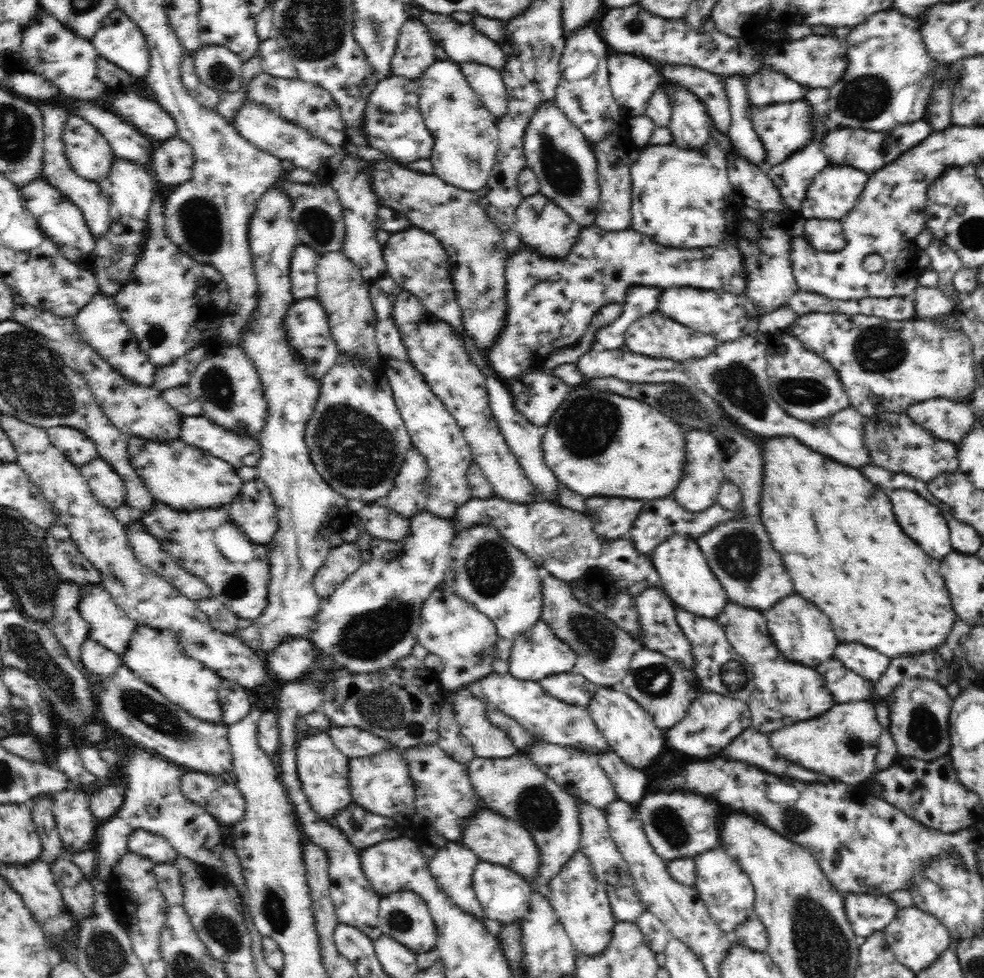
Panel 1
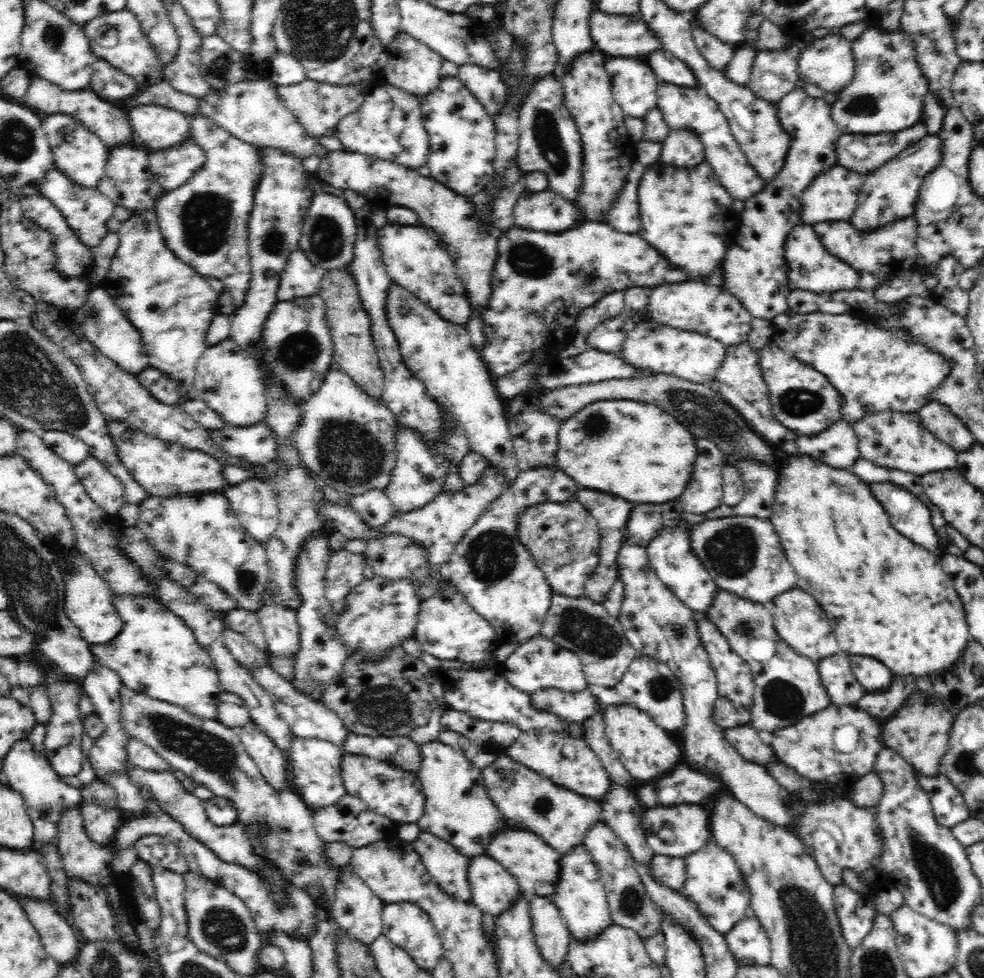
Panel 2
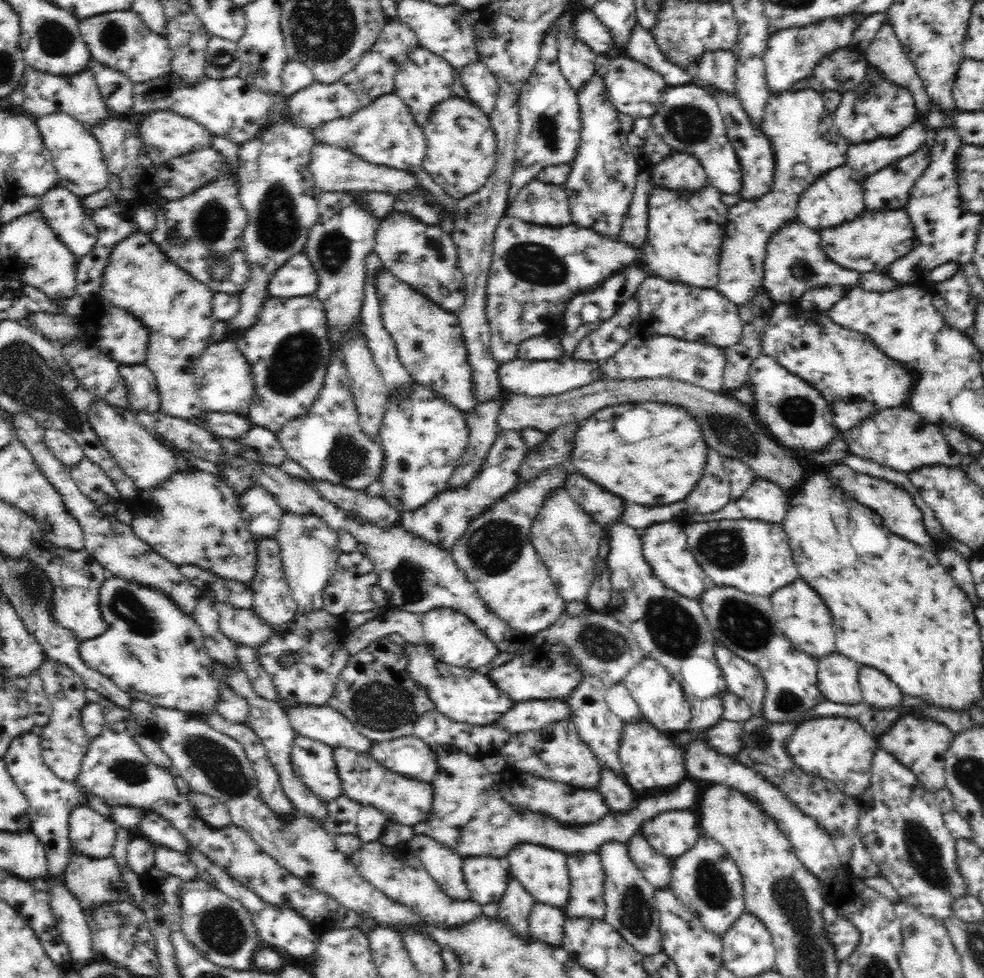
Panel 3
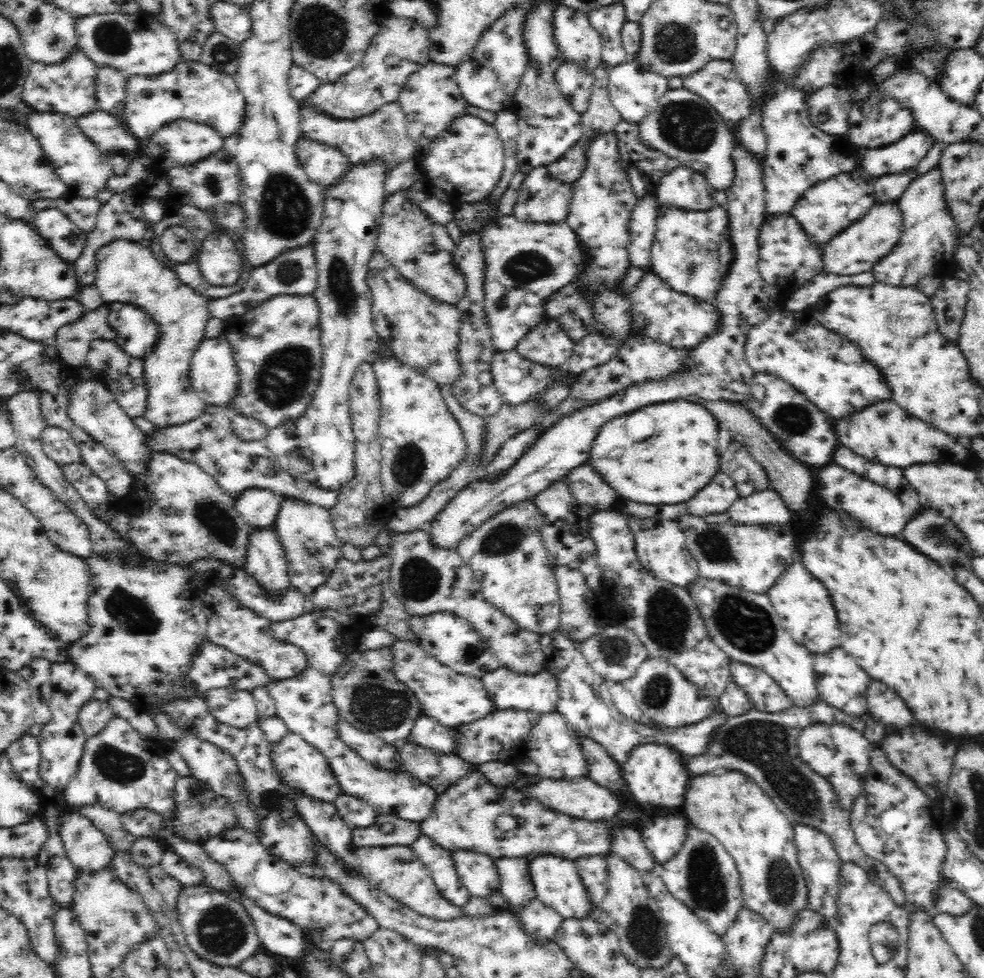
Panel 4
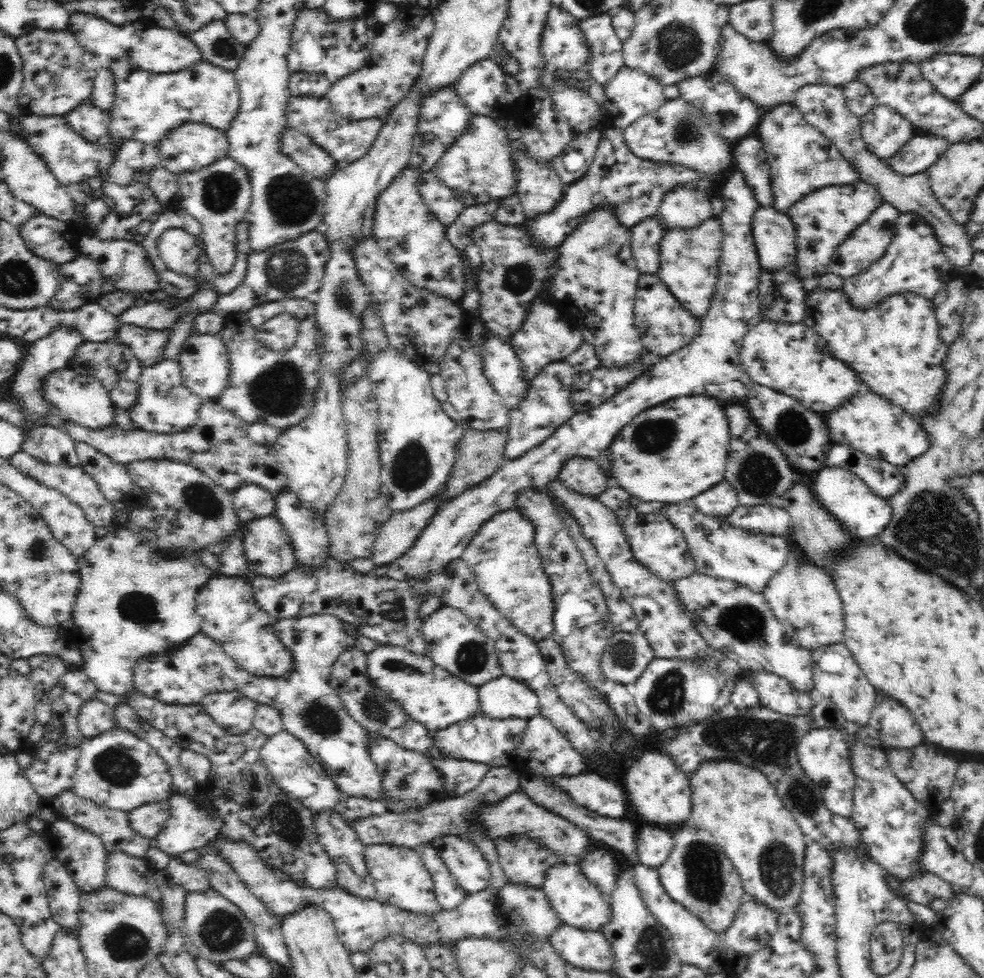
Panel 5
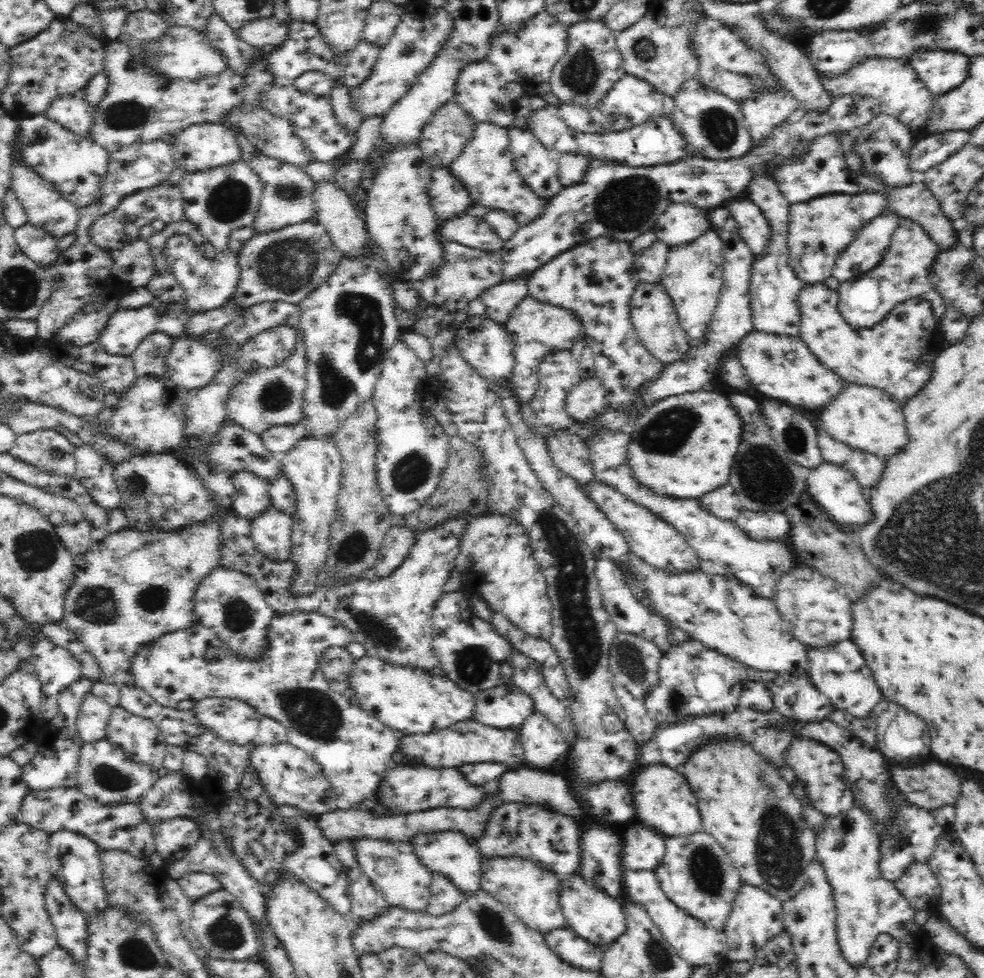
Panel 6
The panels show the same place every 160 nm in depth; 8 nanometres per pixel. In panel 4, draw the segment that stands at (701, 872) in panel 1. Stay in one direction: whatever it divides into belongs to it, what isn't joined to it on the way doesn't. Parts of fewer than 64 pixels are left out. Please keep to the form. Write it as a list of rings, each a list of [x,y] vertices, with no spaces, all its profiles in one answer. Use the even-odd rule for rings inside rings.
[[[694,826],[687,829],[687,838],[678,854],[659,866],[659,871],[670,894],[706,921],[719,937],[733,925],[737,912],[745,906],[739,870],[734,859],[712,834]]]

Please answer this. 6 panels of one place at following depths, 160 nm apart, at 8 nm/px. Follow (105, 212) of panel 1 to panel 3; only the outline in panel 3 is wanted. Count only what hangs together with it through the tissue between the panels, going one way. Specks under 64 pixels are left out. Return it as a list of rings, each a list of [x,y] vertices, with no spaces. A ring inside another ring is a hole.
[[[58,184],[40,197],[40,212],[48,227],[72,254],[88,254],[96,244],[98,228],[85,214],[78,195]]]

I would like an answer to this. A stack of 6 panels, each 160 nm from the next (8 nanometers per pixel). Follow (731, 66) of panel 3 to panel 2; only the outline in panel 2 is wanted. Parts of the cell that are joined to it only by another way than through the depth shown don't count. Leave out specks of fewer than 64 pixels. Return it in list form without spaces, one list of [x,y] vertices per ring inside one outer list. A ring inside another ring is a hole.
[[[696,23],[691,24],[693,40],[697,44],[701,55],[708,61],[713,70],[726,74],[727,66],[735,57],[735,47],[726,44],[714,35],[700,29]]]

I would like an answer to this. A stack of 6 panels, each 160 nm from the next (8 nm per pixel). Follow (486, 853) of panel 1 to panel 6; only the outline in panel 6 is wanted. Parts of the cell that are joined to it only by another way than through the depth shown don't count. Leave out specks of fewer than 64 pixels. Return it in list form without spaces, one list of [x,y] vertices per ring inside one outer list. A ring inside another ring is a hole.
[[[576,873],[563,880],[560,898],[567,927],[584,940],[606,947],[626,932],[626,915],[621,898],[612,897],[598,887],[587,883],[580,874]]]

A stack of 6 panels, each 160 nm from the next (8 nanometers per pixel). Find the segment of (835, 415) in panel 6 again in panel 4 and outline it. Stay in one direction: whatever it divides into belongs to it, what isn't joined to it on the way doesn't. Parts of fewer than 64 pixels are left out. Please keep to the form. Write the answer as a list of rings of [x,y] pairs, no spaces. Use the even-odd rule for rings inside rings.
[[[893,400],[874,402],[868,408],[849,416],[850,418],[844,417],[836,422],[836,436],[842,442],[842,446],[850,448],[852,452],[864,458],[902,469],[920,463],[958,465],[967,462],[968,448],[964,440],[952,437],[919,418],[912,418],[911,414],[906,414]]]

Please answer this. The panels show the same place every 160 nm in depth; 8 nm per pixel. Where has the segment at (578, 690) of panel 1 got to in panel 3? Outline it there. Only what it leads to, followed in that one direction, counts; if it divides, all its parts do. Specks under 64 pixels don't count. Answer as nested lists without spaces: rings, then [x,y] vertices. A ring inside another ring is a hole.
[[[530,700],[516,703],[493,724],[502,727],[510,735],[517,735],[529,730],[541,730],[544,724],[554,721],[568,721],[568,716],[570,711],[564,700]]]

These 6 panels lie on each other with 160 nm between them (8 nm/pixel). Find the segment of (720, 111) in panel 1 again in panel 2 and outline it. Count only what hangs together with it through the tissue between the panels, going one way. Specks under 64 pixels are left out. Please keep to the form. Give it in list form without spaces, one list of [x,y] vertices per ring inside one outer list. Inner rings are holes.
[[[662,47],[650,52],[645,62],[662,83],[680,87],[697,87],[697,79],[688,65]]]

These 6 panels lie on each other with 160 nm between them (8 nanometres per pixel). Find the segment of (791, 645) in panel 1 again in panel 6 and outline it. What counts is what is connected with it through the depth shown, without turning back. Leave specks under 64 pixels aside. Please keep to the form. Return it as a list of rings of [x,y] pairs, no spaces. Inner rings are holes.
[[[804,565],[784,573],[775,588],[771,599],[796,640],[809,648],[822,648],[850,638],[854,628],[852,602],[836,580]]]

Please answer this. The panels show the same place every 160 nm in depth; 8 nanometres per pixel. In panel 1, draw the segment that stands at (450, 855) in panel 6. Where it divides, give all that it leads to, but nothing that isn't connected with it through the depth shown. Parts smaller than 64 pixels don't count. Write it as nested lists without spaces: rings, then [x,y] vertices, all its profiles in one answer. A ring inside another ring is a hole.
[[[480,860],[474,868],[472,886],[485,916],[490,919],[512,923],[523,919],[530,910],[530,898],[534,888],[525,878],[508,867]]]

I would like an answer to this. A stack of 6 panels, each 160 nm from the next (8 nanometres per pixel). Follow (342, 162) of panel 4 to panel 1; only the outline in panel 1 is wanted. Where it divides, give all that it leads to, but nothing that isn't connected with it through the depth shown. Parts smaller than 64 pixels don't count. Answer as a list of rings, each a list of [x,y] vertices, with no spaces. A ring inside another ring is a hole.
[[[372,160],[364,170],[372,185],[374,194],[378,197],[381,207],[387,207],[402,212],[412,226],[433,234],[444,247],[450,261],[451,279],[453,280],[457,303],[461,307],[464,333],[475,343],[478,349],[490,349],[504,326],[506,316],[506,277],[504,266],[509,252],[503,245],[503,233],[486,215],[475,192],[459,189],[448,184],[439,176],[419,173],[394,160]]]

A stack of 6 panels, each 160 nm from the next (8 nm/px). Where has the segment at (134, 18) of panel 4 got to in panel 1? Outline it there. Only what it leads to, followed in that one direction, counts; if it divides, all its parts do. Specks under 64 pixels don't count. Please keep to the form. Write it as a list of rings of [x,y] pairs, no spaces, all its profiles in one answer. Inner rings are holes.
[[[117,8],[104,18],[90,41],[100,57],[134,78],[142,80],[149,74],[150,53],[144,33],[123,10]]]

